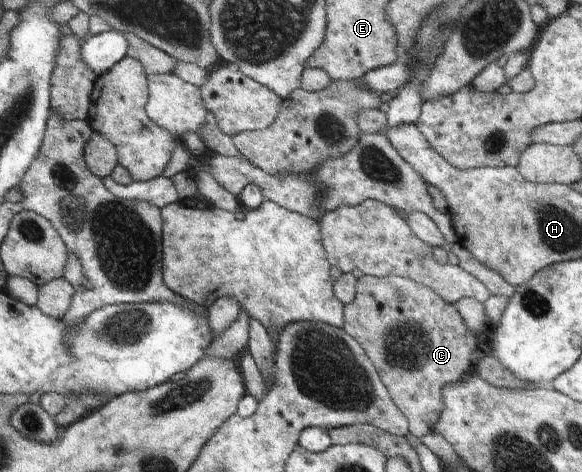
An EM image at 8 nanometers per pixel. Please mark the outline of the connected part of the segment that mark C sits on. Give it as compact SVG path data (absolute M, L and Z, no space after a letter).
M363 275L356 282L356 295L355 298L349 303L344 305L344 326L345 332L348 332L359 344L363 347L363 350L367 353L367 356L372 360L375 365L385 388L392 396L393 402L397 405L397 408L405 415L408 420L409 435L423 438L426 434L433 431L433 427L437 424L442 411L442 394L441 389L444 384L452 383L453 381L461 380L467 374L473 373L473 364L476 356L473 351L476 350L476 336L474 332L471 332L466 327L465 321L461 318L457 309L448 302L445 302L435 291L427 288L421 283L415 282L411 279L403 277L397 277L391 275L389 277L372 277L369 275Z

